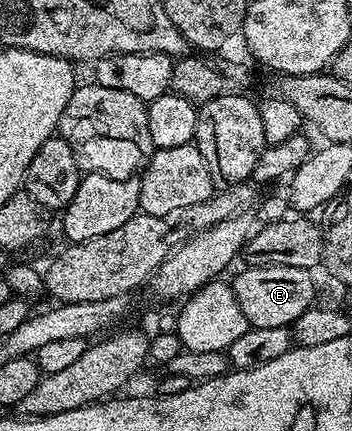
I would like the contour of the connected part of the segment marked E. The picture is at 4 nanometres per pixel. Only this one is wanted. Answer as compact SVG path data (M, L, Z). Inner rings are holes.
M247 266L236 278L230 279L237 304L245 312L248 327L290 327L316 301L315 278L311 270L288 266Z

